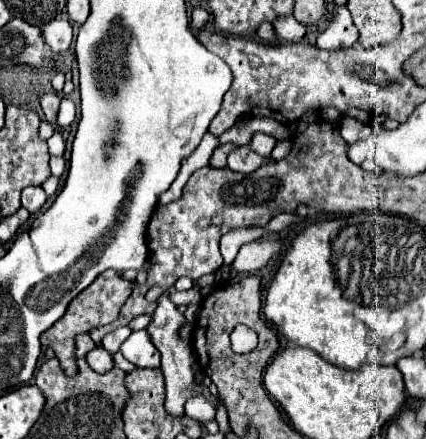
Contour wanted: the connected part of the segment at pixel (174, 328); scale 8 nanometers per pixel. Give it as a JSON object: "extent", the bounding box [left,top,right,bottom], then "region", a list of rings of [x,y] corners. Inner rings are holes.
{"extent":[148,291,198,415],"region":[[[168,291],[162,293],[158,297],[158,307],[154,311],[152,323],[148,325],[148,333],[150,339],[154,341],[154,347],[160,351],[162,355],[162,365],[160,371],[164,375],[164,385],[166,385],[166,411],[170,415],[184,415],[184,403],[198,393],[198,387],[192,383],[194,381],[194,371],[192,365],[198,361],[198,355],[194,351],[194,345],[190,339],[182,339],[180,337],[180,329],[186,325],[184,315],[176,309],[176,305],[170,301]],[[182,393],[186,393],[186,397],[182,397]]]}

